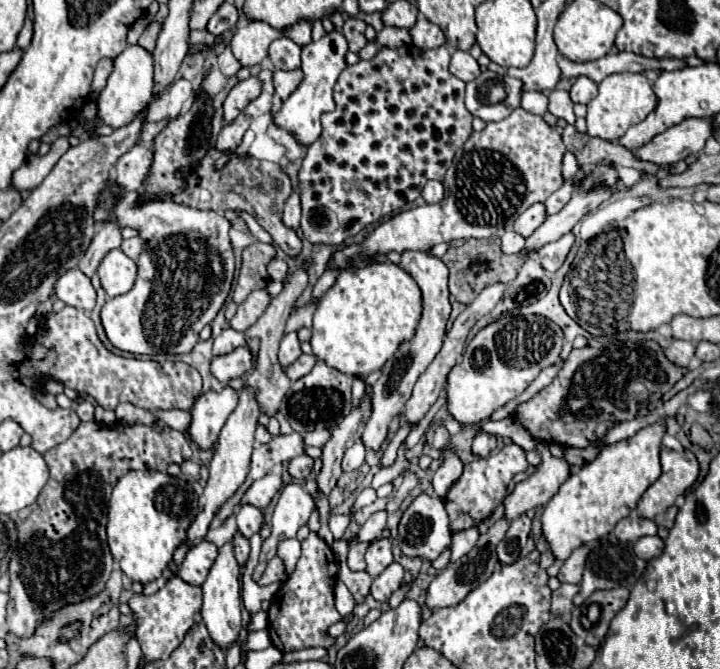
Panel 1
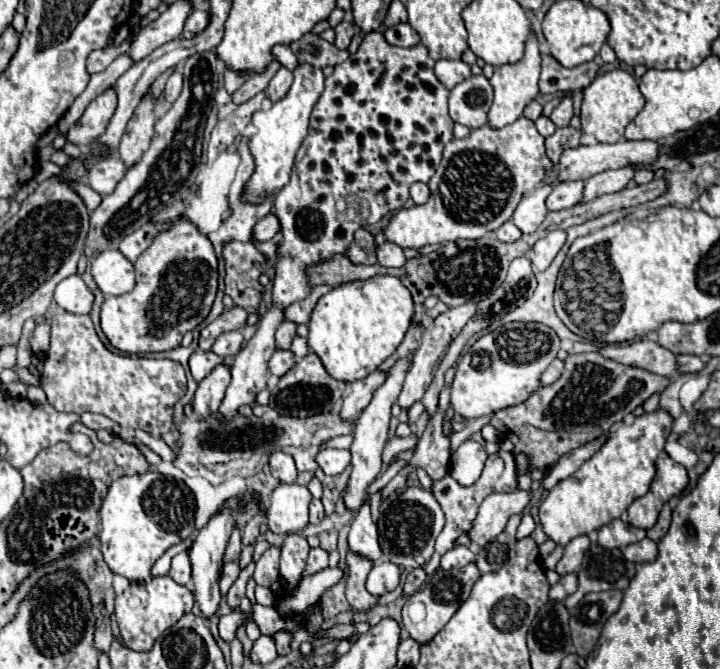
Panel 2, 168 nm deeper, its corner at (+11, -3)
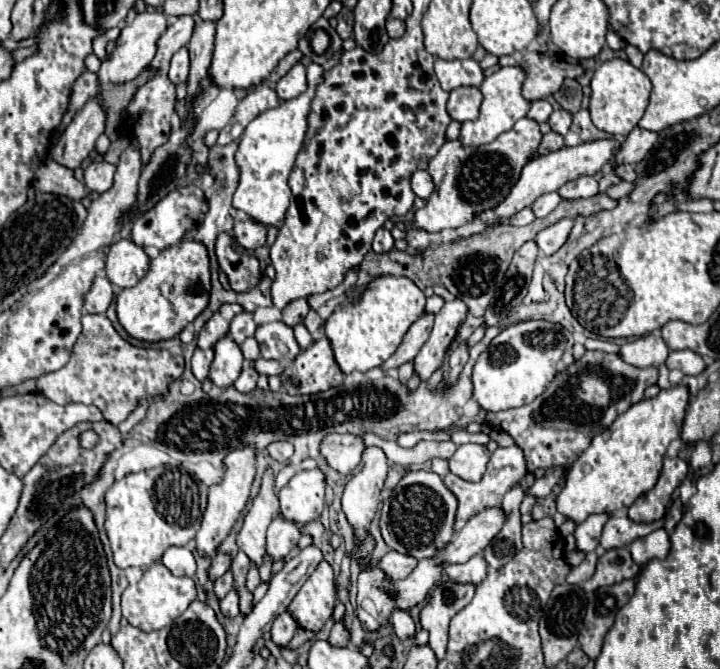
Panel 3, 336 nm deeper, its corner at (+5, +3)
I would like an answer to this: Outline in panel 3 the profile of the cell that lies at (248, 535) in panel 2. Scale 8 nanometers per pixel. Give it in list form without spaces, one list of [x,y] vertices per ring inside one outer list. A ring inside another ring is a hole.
[[[287,465],[282,468],[275,479],[275,490],[278,492],[279,489],[284,487],[289,480],[294,476],[294,468],[292,465]]]

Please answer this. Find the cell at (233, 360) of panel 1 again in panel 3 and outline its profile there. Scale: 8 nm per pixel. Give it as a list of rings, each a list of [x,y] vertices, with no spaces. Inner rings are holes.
[[[196,348],[194,350],[194,356],[192,356],[192,374],[200,382],[204,382],[208,378],[208,370],[210,370],[212,358],[214,358],[214,352],[212,350],[202,350],[202,348]]]

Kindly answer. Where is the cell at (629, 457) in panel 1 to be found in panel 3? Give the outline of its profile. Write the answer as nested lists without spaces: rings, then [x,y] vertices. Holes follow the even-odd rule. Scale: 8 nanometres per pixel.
[[[678,384],[660,390],[658,396],[644,398],[630,406],[630,410],[620,414],[610,428],[594,436],[592,444],[582,452],[566,476],[566,484],[558,496],[558,512],[580,524],[590,514],[612,514],[628,508],[638,496],[652,490],[662,470],[666,448],[672,440],[680,438],[688,400],[688,386]]]

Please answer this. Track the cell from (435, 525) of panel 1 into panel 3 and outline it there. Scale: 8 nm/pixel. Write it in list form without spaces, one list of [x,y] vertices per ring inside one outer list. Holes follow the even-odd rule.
[[[426,470],[408,472],[398,482],[388,502],[384,502],[380,518],[384,542],[392,550],[410,554],[416,560],[432,558],[438,554],[438,550],[442,550],[442,546],[446,546],[452,540],[456,508],[458,508],[456,496],[446,488],[438,474]]]

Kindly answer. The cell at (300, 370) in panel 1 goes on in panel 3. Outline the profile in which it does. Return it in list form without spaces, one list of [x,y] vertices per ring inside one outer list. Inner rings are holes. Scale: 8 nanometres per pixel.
[[[270,322],[270,324],[262,324],[256,330],[254,336],[260,344],[260,354],[262,358],[270,358],[270,360],[292,360],[298,356],[300,346],[294,338],[294,332],[290,326],[286,326],[284,322]]]

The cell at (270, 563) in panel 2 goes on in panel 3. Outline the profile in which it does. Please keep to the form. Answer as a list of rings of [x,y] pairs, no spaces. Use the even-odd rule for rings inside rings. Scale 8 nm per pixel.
[[[276,516],[272,520],[272,524],[268,526],[268,532],[266,532],[266,538],[268,538],[266,552],[274,560],[280,560],[280,558],[290,554],[290,550],[298,544],[300,536],[302,534],[300,534],[300,528],[296,522],[286,520],[284,516]]]

